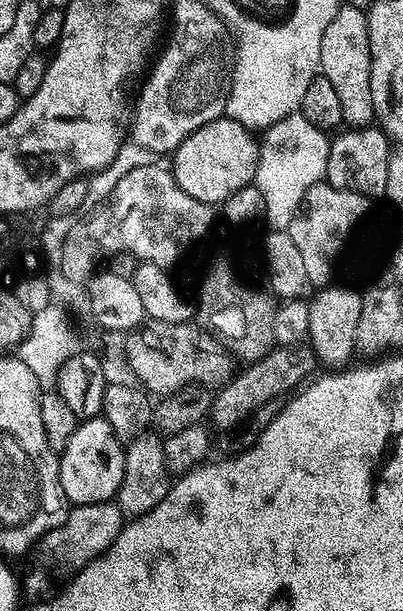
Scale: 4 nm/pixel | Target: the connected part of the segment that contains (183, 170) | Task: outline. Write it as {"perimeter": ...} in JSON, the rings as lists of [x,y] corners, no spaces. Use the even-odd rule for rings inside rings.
{"perimeter":[[[225,115],[191,133],[171,154],[170,168],[186,195],[194,195],[194,199],[216,207],[234,195],[234,191],[253,184],[259,154],[257,138],[242,123]]]}

